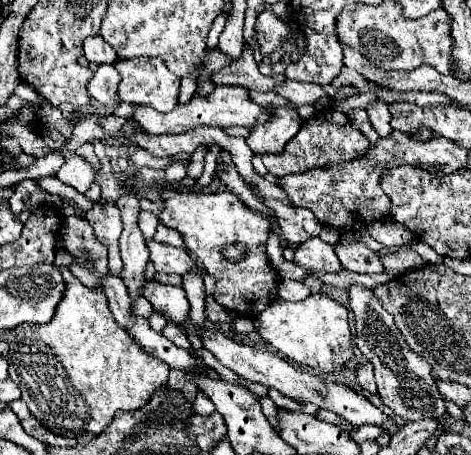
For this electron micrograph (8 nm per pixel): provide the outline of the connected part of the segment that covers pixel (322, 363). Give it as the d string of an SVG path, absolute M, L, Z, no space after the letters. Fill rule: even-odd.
M310 295L304 301L288 303L274 299L262 315L254 317L254 327L264 341L268 341L280 355L288 357L300 367L312 369L318 375L342 371L354 359L354 345L348 325L348 311L326 295Z

